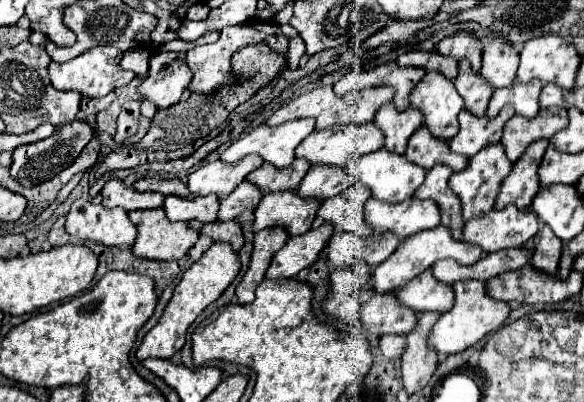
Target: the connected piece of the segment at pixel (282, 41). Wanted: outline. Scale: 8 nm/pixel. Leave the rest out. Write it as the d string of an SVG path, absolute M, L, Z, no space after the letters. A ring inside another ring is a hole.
M250 19L242 25L232 25L232 27L226 27L222 29L220 33L220 39L212 45L200 45L200 47L194 47L188 51L188 65L194 73L192 77L192 83L190 83L190 91L198 91L198 93L212 93L224 85L228 85L234 77L230 73L230 57L236 49L248 45L248 43L258 43L258 41L266 41L270 43L270 47L278 53L286 53L288 51L288 37L284 37L284 33L280 31L280 27L276 23L262 23L262 21L256 21L256 19Z

